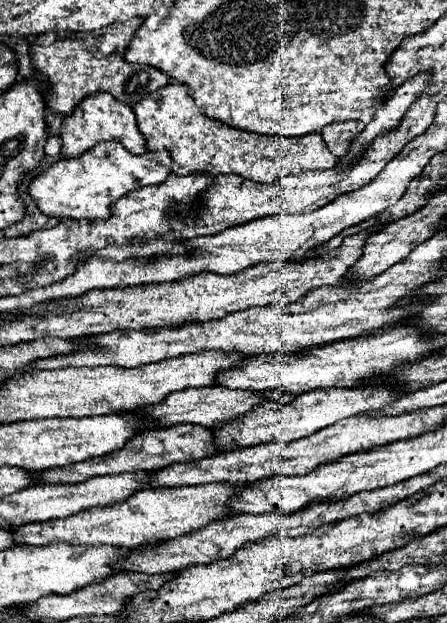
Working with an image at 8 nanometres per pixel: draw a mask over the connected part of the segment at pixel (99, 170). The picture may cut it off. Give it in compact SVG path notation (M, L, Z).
M100 143L80 157L60 159L46 171L36 175L28 193L36 207L48 217L70 217L70 219L106 219L110 215L110 203L122 195L162 183L170 173L170 155L166 151L146 151L142 155L128 153L120 143Z

